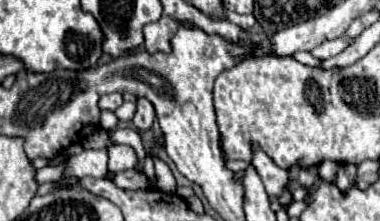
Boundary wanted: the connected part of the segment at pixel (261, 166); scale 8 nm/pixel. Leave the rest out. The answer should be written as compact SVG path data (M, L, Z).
M254 146L254 156L252 156L252 164L256 168L256 172L260 174L264 188L270 196L278 196L282 192L286 192L286 182L288 182L288 172L278 168L258 146Z

